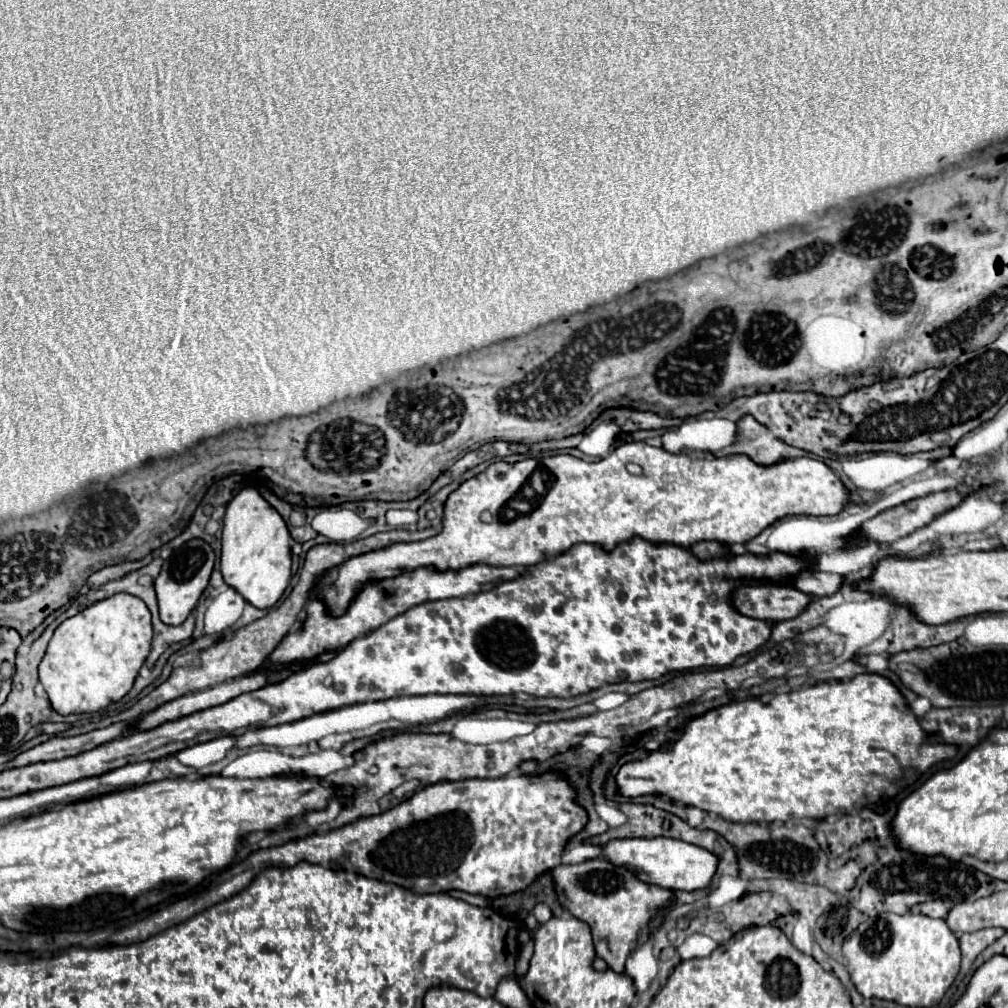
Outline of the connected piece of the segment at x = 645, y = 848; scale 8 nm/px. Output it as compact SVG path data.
M611 839L609 843L601 845L601 855L613 865L627 867L637 879L645 883L673 891L705 889L715 875L715 855L707 855L707 851L701 847L691 847L691 843L683 843L679 839Z

